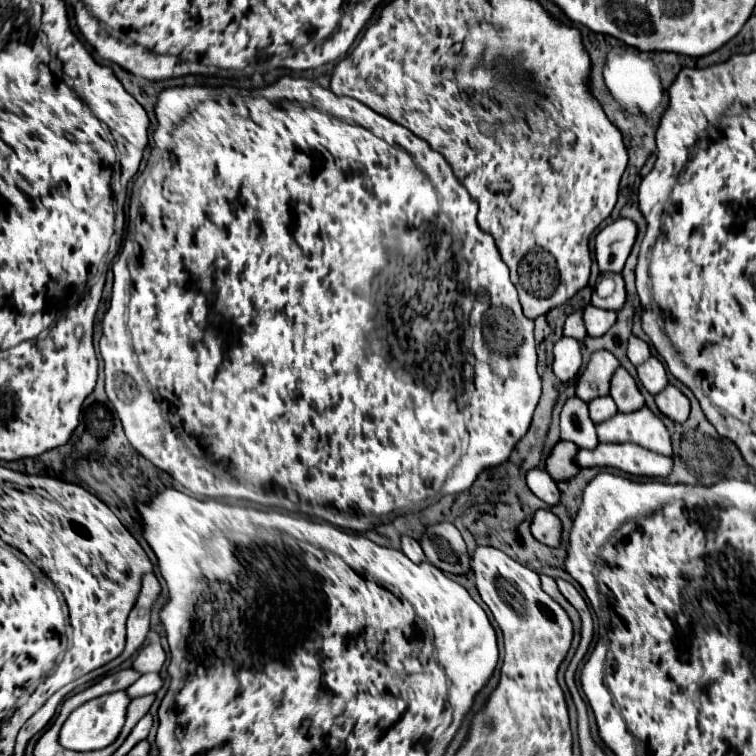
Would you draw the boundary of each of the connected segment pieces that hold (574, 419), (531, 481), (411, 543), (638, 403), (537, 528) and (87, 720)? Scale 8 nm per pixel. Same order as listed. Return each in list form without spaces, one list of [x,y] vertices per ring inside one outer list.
[[[577,396],[567,398],[561,410],[561,438],[571,440],[579,448],[589,448],[589,450],[599,444],[595,424],[589,418],[589,406]]]
[[[533,468],[527,472],[527,486],[531,488],[531,492],[541,498],[545,504],[555,506],[559,502],[559,488],[557,482],[549,476],[547,470],[541,468]]]
[[[403,536],[403,538],[401,538],[401,550],[403,550],[405,556],[407,556],[409,560],[413,560],[415,564],[425,562],[425,554],[423,554],[423,550],[421,550],[421,546],[419,546],[417,540],[413,540],[413,538],[409,538],[409,536]]]
[[[617,368],[611,380],[611,398],[615,400],[619,412],[635,412],[645,406],[645,398],[635,382],[635,378],[625,370]]]
[[[537,510],[531,522],[533,536],[547,546],[561,546],[561,520],[551,510]]]
[[[123,690],[113,692],[113,694],[103,694],[95,700],[85,702],[77,710],[73,710],[71,716],[65,720],[65,740],[61,740],[61,744],[67,750],[101,750],[109,746],[119,736],[125,724],[129,702],[131,698]]]

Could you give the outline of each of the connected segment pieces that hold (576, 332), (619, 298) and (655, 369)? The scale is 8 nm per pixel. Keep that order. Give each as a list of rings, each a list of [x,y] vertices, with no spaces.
[[[577,310],[577,312],[567,316],[563,334],[571,336],[571,338],[577,338],[577,340],[583,340],[587,336],[587,330],[585,330],[585,324],[583,324],[583,310]]]
[[[609,272],[609,274],[605,274],[605,276],[613,278],[615,284],[617,284],[617,288],[615,288],[615,292],[613,292],[609,298],[601,298],[601,296],[593,294],[591,304],[597,306],[597,308],[605,308],[605,310],[615,310],[615,312],[617,312],[619,308],[623,308],[623,304],[625,304],[625,300],[627,300],[627,290],[625,290],[623,276],[621,276],[621,274],[613,274],[613,272]]]
[[[651,356],[647,362],[643,362],[641,366],[637,366],[637,374],[639,374],[639,380],[641,384],[651,392],[651,394],[657,394],[659,390],[663,390],[669,380],[667,380],[667,370],[663,366],[663,362],[655,356]]]

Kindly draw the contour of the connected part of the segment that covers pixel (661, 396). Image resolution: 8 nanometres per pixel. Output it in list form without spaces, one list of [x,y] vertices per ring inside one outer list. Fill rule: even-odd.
[[[667,386],[655,396],[655,402],[659,410],[675,422],[685,422],[689,416],[689,398],[677,386]]]

